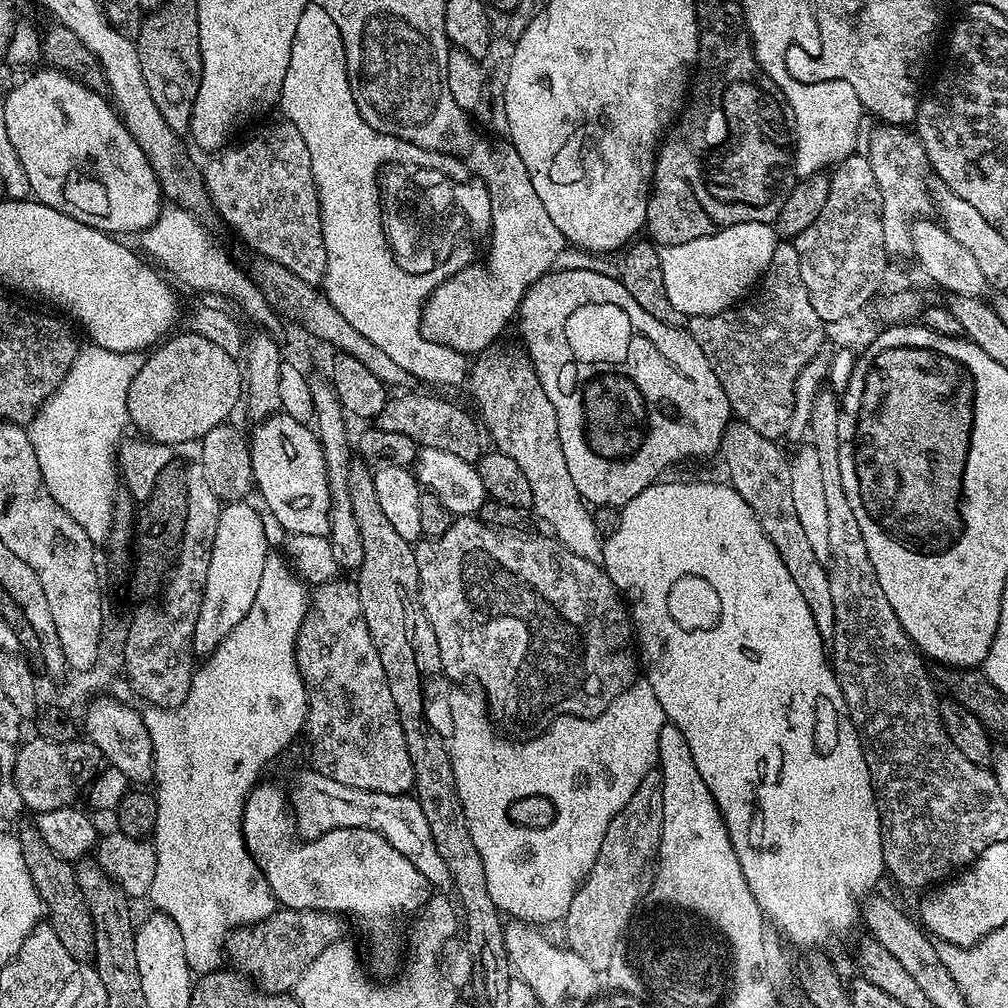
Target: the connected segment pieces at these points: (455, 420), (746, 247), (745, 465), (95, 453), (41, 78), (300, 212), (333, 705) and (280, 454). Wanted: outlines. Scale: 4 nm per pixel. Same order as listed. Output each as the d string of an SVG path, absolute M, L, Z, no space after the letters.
M412 392L409 396L393 395L376 417L375 427L386 430L395 436L405 436L415 442L421 449L433 448L456 454L459 458L475 462L482 455L480 448L481 429L472 421L473 413L451 404L448 400L439 400L436 396L419 396Z
M746 222L722 228L709 236L694 238L694 242L670 244L659 249L662 262L662 278L666 286L666 294L676 312L685 318L690 316L718 316L727 313L727 308L735 300L740 300L763 277L770 266L770 258L774 258L774 250L778 243L775 227L772 224Z
M732 422L722 434L719 455L724 456L724 464L728 467L727 479L754 510L766 538L770 538L782 562L786 562L786 570L790 570L794 586L798 586L802 598L806 598L806 606L814 616L814 626L818 626L822 638L828 642L836 632L834 598L830 594L828 571L825 565L818 562L818 558L814 558L814 549L802 531L798 513L794 511L794 497L790 490L790 456L780 446L777 441L758 434L758 430L749 424Z
M85 343L55 393L40 405L31 417L32 425L27 425L26 428L34 446L34 454L38 458L38 470L42 470L46 490L54 502L58 502L58 506L62 506L62 510L66 510L66 514L70 514L70 518L74 518L74 522L86 530L96 546L100 546L110 536L112 514L118 499L118 468L114 463L114 445L125 435L124 427L129 427L130 384L143 365L144 356L139 351L112 351L98 344Z
M52 66L45 67L45 69L45 72L36 72L33 76L26 77L24 81L21 79L2 100L2 106L6 110L6 134L14 145L14 151L18 153L19 160L22 161L22 176L23 179L28 179L28 184L32 187L31 195L39 200L41 204L50 206L59 212L64 212L70 218L74 218L86 226L97 228L99 232L107 232L109 234L121 234L120 232L142 233L145 228L149 228L155 223L162 209L160 184L156 180L155 172L151 169L150 162L147 161L146 154L139 148L138 142L128 132L120 114L107 99L104 101L94 89L87 88L80 81L80 78L69 74L67 71L57 70Z
M279 122L280 124L272 124L269 128L261 130L257 136L252 136L249 140L244 140L241 144L233 143L231 146L225 147L219 154L213 155L208 165L203 165L204 184L208 189L209 197L214 206L224 215L225 220L232 226L233 230L249 244L259 255L265 260L273 260L280 263L286 269L290 270L298 278L302 278L302 282L313 286L319 285L326 274L326 246L324 245L324 235L322 234L322 218L320 217L320 199L318 198L318 190L314 182L314 170L310 166L310 150L306 150L306 142L302 139L302 134L298 134L298 130L293 124L287 122Z
M335 578L324 584L315 585L310 592L310 607L304 624L298 630L296 639L296 665L300 677L308 688L308 713L304 718L303 731L308 732L308 748L312 751L311 767L321 772L326 778L334 778L334 782L342 782L342 786L354 786L358 790L374 790L382 794L398 794L399 796L413 791L416 779L414 766L410 762L410 750L406 750L406 734L402 730L402 722L398 714L398 706L394 706L394 694L390 694L390 686L386 682L386 670L382 670L382 658L378 658L378 650L374 650L374 638L370 638L370 630L366 626L366 618L362 618L362 602L358 598L358 590L351 579Z
M283 414L269 416L259 425L260 428L250 436L252 449L252 478L255 487L260 488L260 496L264 499L263 507L272 511L272 516L285 528L285 533L296 535L318 535L327 537L332 530L334 505L332 502L332 486L328 482L326 458L322 454L320 440L309 425L294 422L294 418Z

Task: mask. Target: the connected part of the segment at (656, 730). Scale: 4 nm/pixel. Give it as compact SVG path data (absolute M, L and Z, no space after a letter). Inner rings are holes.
M637 682L631 684L618 698L614 698L614 702L610 702L608 709L597 716L587 718L569 716L567 720L560 720L560 724L564 724L564 728L560 728L560 724L556 724L552 732L548 733L548 736L532 736L527 738L528 740L507 740L506 737L499 736L492 729L491 722L493 723L493 721L488 713L485 697L480 694L475 695L464 696L460 694L452 697L448 704L450 726L452 726L450 755L452 769L454 770L456 793L461 806L464 808L464 822L468 825L470 838L474 838L474 846L478 846L478 854L482 858L483 870L486 873L486 890L492 892L492 900L495 902L497 909L513 908L516 911L515 919L517 921L529 922L534 926L544 926L542 924L548 924L551 920L563 921L564 914L570 906L568 898L571 895L572 881L581 873L587 876L591 872L592 864L598 858L598 850L602 850L602 838L606 838L606 830L610 826L610 822L622 810L622 806L626 806L626 802L630 802L630 798L634 794L634 790L638 790L642 778L646 778L646 774L657 767L658 734L662 734L662 726L666 723L662 702L658 702L658 698L654 698L654 690L646 682ZM530 798L546 800L552 806L552 820L546 826L534 826L534 824L528 824L528 822L520 822L520 820L516 820L512 816L512 808L518 802L530 800Z

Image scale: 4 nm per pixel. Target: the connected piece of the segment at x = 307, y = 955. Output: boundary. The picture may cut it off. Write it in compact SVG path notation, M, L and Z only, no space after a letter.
M280 908L265 920L233 929L224 948L237 971L257 981L265 991L286 994L295 989L310 962L341 939L340 920L335 912Z

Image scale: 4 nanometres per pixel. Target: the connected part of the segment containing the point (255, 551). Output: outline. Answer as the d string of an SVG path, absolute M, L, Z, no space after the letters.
M228 502L220 509L218 531L214 534L214 550L210 550L210 566L206 570L206 590L192 639L192 651L200 658L207 658L214 650L218 650L230 630L234 630L234 626L238 626L242 618L246 618L258 595L262 570L266 570L270 555L268 532L260 517L261 509L248 503Z

